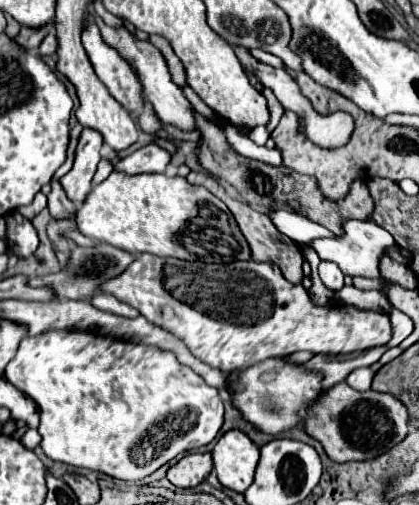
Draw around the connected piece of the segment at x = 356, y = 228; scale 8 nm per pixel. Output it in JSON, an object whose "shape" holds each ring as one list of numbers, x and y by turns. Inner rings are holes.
{"shape":[[349,219,343,225,345,235,343,237,331,237,331,239,315,239,311,243,311,247,319,253,319,257,323,261,331,261,335,263,343,275,349,277,371,277,371,279,379,279,379,257,384,253,387,247,394,245,395,241,392,235,378,226,372,219,367,221,359,221]]}

